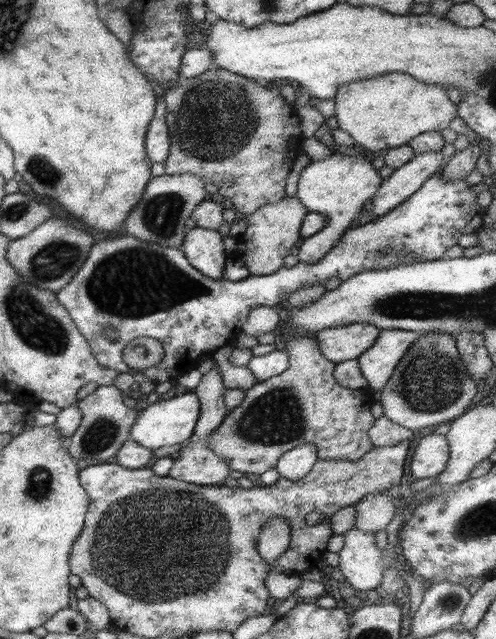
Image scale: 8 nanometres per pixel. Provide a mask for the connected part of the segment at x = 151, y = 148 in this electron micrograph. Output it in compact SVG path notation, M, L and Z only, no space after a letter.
M163 97L155 98L153 116L148 122L144 136L144 151L147 161L151 163L163 163L168 155L169 139L165 115L165 99Z

